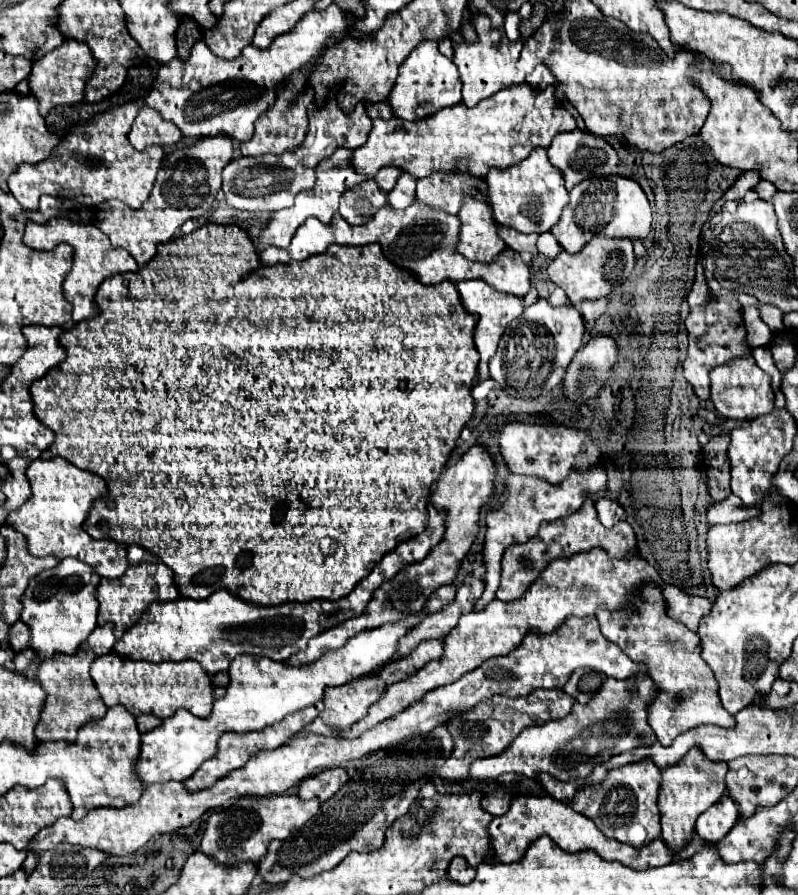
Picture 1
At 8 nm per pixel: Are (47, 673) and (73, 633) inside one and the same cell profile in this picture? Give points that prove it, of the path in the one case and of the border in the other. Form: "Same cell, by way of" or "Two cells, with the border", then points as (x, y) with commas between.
Two cells, with the border (40, 660), (51, 659), (56, 653), (76, 654), (79, 646), (90, 637), (98, 626)

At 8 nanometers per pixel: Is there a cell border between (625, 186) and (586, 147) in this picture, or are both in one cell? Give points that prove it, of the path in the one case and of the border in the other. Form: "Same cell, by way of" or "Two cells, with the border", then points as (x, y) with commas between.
Two cells, with the border (569, 190), (572, 190), (575, 186), (578, 186), (579, 184), (581, 184), (582, 181), (589, 179), (591, 176), (606, 176), (617, 174)

